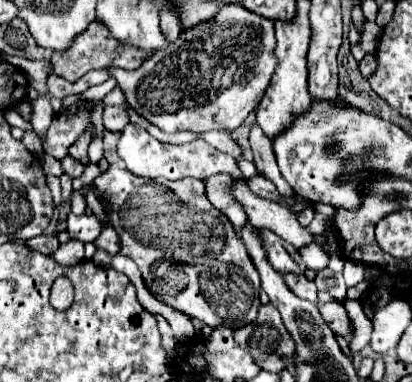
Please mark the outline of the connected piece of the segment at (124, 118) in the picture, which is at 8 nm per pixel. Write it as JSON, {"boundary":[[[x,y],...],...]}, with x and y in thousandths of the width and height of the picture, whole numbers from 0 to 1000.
{"boundary":[[[255,277],[250,319],[265,346],[294,346],[313,325],[313,304],[294,277]]]}

